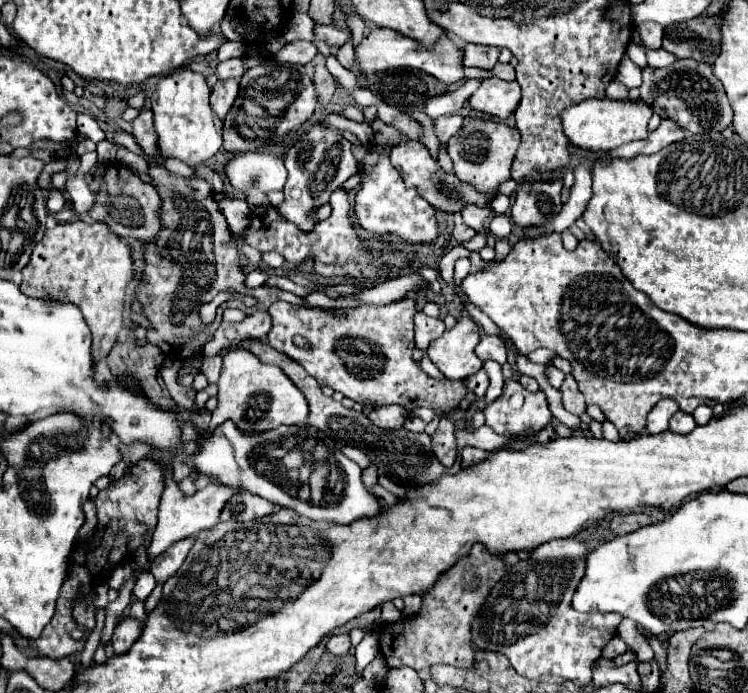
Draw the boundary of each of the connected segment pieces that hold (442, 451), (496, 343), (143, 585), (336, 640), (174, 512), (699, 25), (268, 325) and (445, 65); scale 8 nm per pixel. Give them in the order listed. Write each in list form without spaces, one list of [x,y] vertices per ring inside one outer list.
[[[446,417],[440,419],[440,425],[436,433],[432,435],[432,447],[436,451],[436,457],[444,463],[444,467],[452,467],[456,461],[456,437],[454,437],[454,423]]]
[[[484,335],[480,339],[480,343],[476,345],[476,355],[482,359],[482,361],[498,361],[500,365],[506,363],[506,345],[500,337],[496,335]]]
[[[146,569],[146,571],[140,571],[138,575],[136,575],[136,585],[134,585],[134,595],[138,597],[138,599],[146,599],[150,593],[152,593],[152,589],[154,589],[154,585],[156,585],[156,579],[152,577],[152,573]]]
[[[348,633],[344,635],[332,635],[326,643],[326,651],[332,655],[346,655],[350,649],[350,637]]]
[[[166,471],[168,475],[168,487],[164,489],[164,495],[162,495],[162,501],[160,501],[160,513],[158,513],[158,525],[156,525],[156,531],[152,535],[152,543],[150,543],[150,549],[148,549],[148,559],[152,561],[156,555],[164,553],[174,541],[180,541],[184,537],[194,537],[198,531],[202,529],[208,529],[208,527],[214,527],[218,523],[218,515],[220,515],[220,507],[224,507],[224,503],[236,493],[232,491],[230,487],[220,487],[218,483],[208,483],[204,489],[196,491],[194,495],[184,495],[176,481],[172,479],[172,473]]]
[[[702,15],[698,19],[668,25],[664,29],[664,49],[678,59],[690,57],[712,65],[720,51],[720,15]]]
[[[256,311],[252,315],[248,315],[244,321],[236,323],[236,339],[242,341],[242,339],[250,339],[250,337],[256,337],[256,339],[266,339],[268,331],[272,329],[272,317],[268,315],[268,311]]]
[[[374,29],[368,33],[368,37],[364,37],[356,47],[354,47],[354,69],[358,69],[358,75],[368,77],[380,71],[386,71],[390,67],[416,67],[422,69],[430,75],[434,75],[436,79],[444,81],[444,83],[456,83],[458,79],[462,79],[462,53],[458,51],[458,47],[454,45],[452,37],[448,35],[448,39],[440,39],[440,43],[436,43],[436,49],[432,47],[430,51],[420,47],[416,41],[392,31],[392,29]]]

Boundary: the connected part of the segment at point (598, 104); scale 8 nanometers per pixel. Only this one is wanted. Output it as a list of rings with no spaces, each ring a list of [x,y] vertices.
[[[586,99],[584,103],[572,105],[562,115],[564,133],[572,145],[590,151],[610,151],[624,143],[648,137],[648,121],[652,107],[642,99]]]

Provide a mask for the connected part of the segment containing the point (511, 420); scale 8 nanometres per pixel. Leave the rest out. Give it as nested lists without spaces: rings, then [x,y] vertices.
[[[506,379],[502,395],[496,401],[486,405],[484,417],[486,417],[486,425],[492,427],[498,435],[506,435],[506,437],[518,435],[520,437],[520,435],[532,435],[532,433],[544,429],[552,421],[552,411],[548,407],[548,399],[546,399],[544,391],[530,393],[516,379]]]

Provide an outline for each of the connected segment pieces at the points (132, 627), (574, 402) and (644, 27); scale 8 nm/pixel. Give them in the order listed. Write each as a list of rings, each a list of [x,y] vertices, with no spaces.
[[[124,615],[118,625],[114,627],[114,635],[112,635],[112,645],[114,645],[114,653],[124,653],[142,633],[142,621],[132,619],[128,615]]]
[[[566,375],[564,383],[562,383],[562,387],[560,387],[560,393],[562,393],[562,403],[564,403],[564,407],[566,407],[570,413],[574,413],[574,415],[578,415],[578,417],[586,413],[584,397],[580,395],[580,389],[578,389],[578,385],[576,385],[576,381],[574,381],[572,375]]]
[[[642,23],[638,27],[642,41],[652,47],[652,49],[660,49],[662,47],[662,27],[656,23]]]

